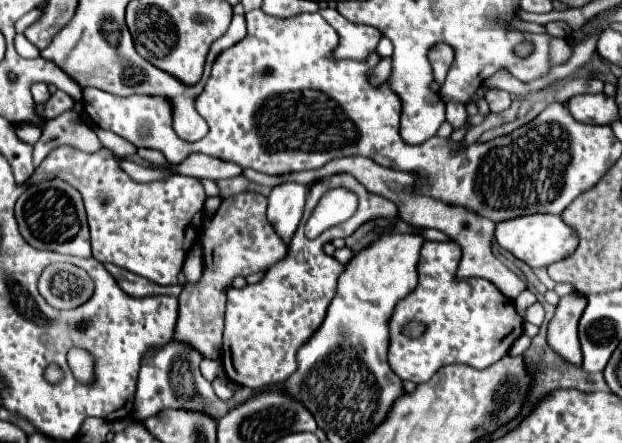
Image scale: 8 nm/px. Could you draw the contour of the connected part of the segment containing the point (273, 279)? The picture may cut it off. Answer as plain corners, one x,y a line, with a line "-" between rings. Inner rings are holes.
345,173
331,175
307,185
305,213
289,243
287,255
281,261
277,261
271,269
267,269
265,277
259,283
245,285
243,289
231,287
227,291
225,343
221,355
221,363
225,367
227,377
237,385
245,385
253,389
283,383
297,369
297,359
295,359
297,349
323,323
325,311
335,295
337,279
345,269
337,259
325,255
323,245
337,237
349,237
363,223
371,219
393,219
397,213
399,209
395,209
393,201
387,201
385,197
379,197
375,193
367,193
367,189
363,189
363,185
355,177
-
333,187
353,189
359,197
359,209
349,221
327,229
317,239
307,239
303,235
303,227
311,211
315,209
317,201
321,199
321,195

